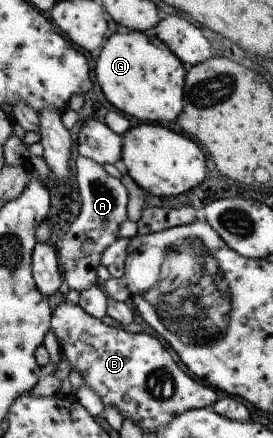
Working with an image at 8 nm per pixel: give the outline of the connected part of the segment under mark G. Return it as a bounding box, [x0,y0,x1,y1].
[95,32,187,124]

